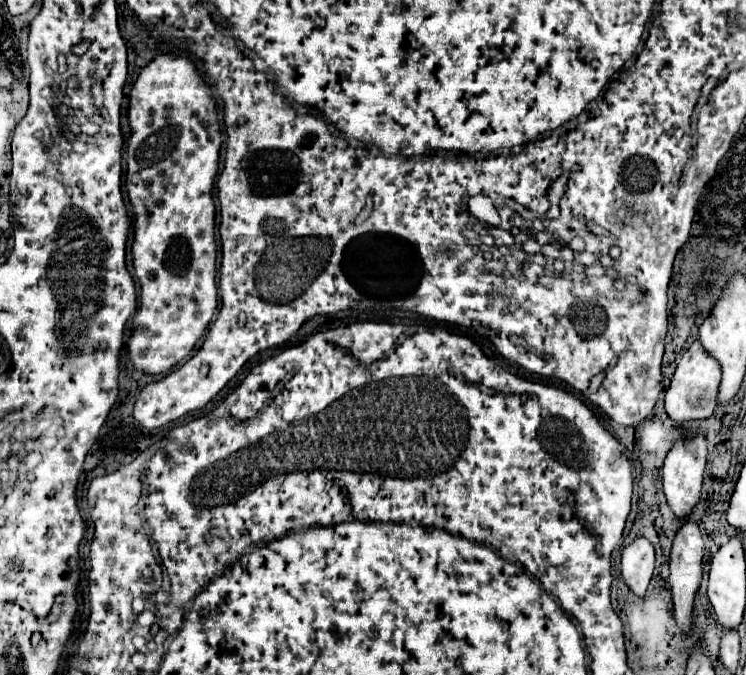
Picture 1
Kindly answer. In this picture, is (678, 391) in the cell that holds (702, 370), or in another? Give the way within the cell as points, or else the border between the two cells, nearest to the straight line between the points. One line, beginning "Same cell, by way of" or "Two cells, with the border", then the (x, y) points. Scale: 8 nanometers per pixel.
Same cell, by way of (689, 379)

